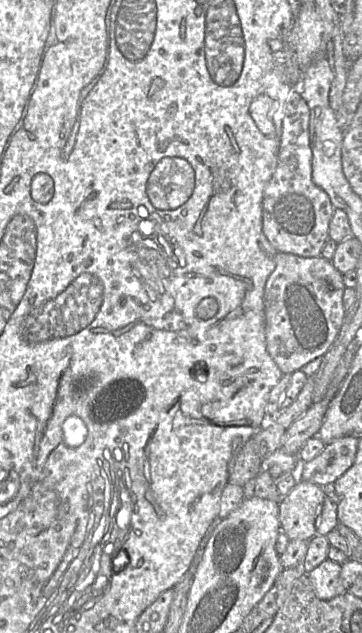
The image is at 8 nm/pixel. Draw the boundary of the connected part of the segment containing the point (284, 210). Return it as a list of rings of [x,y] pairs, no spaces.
[[[299,90],[292,91],[285,103],[277,166],[264,190],[263,233],[278,252],[319,257],[329,239],[334,207],[327,193],[312,179],[309,122],[306,101]]]

